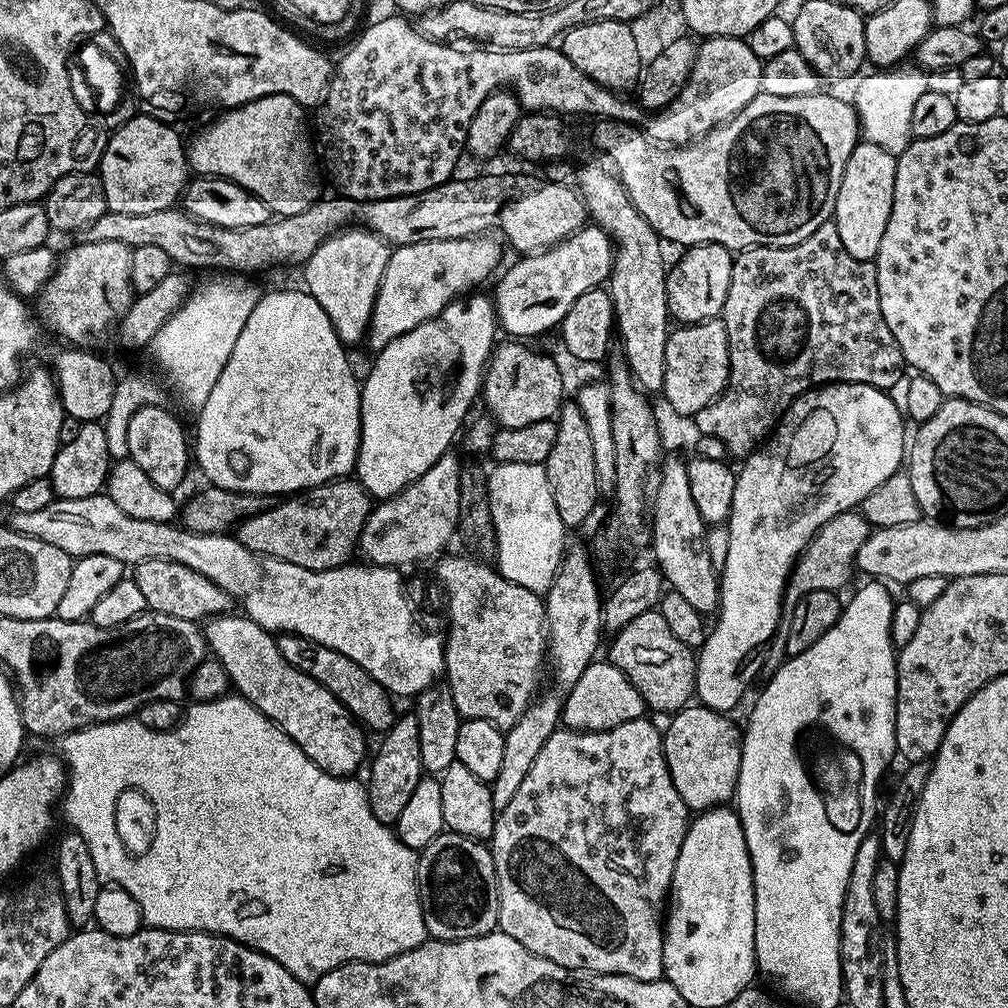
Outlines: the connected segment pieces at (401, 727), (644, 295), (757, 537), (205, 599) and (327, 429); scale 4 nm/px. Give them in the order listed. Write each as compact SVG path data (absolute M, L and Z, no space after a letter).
M414 714L401 715L390 731L383 733L380 749L371 757L372 769L368 772L366 787L370 810L374 810L374 818L389 826L395 825L402 810L408 808L408 803L417 795L420 788L420 776L425 775L420 761L418 718Z
M584 164L578 168L574 184L584 200L591 223L602 229L614 245L612 275L608 277L606 287L616 311L614 328L619 344L621 342L624 346L623 358L645 393L659 393L664 387L666 342L670 331L666 298L669 269L664 268L664 252L660 249L662 237L653 230L650 222L646 222L646 218L642 218L642 214L638 214L615 171L600 164Z
M839 383L814 388L784 411L771 439L747 457L744 469L736 472L734 506L726 521L730 550L726 550L726 562L718 572L720 606L714 616L716 625L711 625L696 656L695 699L703 707L728 714L731 708L739 706L744 691L760 672L759 662L751 660L751 656L775 634L780 624L784 589L804 547L830 518L853 511L870 490L878 490L890 474L901 471L906 460L906 420L901 405L888 396L891 395L885 389L865 384Z
M150 558L135 565L134 572L138 590L142 590L151 611L193 622L204 622L229 611L230 597L218 585L210 582L210 578L198 574L198 570L190 570L190 566L171 564L162 558Z
M307 290L268 292L246 318L234 354L226 362L206 406L198 410L196 436L208 440L208 480L213 488L283 497L305 488L347 477L355 469L360 449L361 381L352 373L345 344L340 341L326 310Z

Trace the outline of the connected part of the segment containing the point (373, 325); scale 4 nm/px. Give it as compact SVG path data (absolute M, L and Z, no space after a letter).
M481 234L457 240L431 240L414 242L401 248L393 247L378 286L378 294L374 298L366 344L372 350L385 348L394 342L394 338L434 318L453 300L479 289L476 287L496 267L501 267L499 243L501 241L495 235Z

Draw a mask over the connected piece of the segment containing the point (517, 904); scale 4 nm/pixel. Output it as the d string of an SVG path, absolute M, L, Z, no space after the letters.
M648 718L622 722L622 726L614 726L614 730L601 732L557 730L550 734L550 738L546 738L546 746L542 746L538 758L534 758L534 766L530 766L526 779L523 780L522 786L518 786L514 798L510 798L510 802L506 802L506 806L499 809L496 825L490 837L498 886L499 931L510 934L510 938L522 942L526 950L542 958L550 958L550 962L558 962L558 966L566 966L579 972L629 976L642 982L661 979L664 976L666 905L670 900L678 850L682 850L682 842L688 833L689 823L690 809L686 802L682 802L682 794L674 790L674 778L670 778L670 770L666 766L661 729L659 727L656 729Z

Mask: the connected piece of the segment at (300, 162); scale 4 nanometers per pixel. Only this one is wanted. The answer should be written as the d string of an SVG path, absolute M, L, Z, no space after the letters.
M268 95L252 100L242 107L229 109L220 118L208 125L187 145L186 155L193 173L200 176L221 176L226 180L250 190L256 197L266 202L275 215L289 216L301 213L319 199L318 180L312 173L310 162L310 134L306 132L306 115L303 105L294 102L289 95Z

